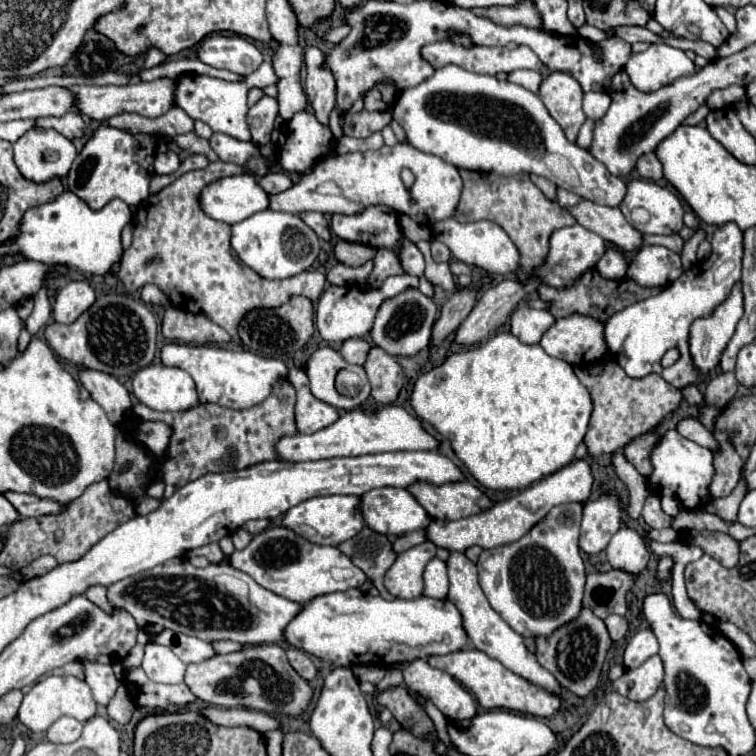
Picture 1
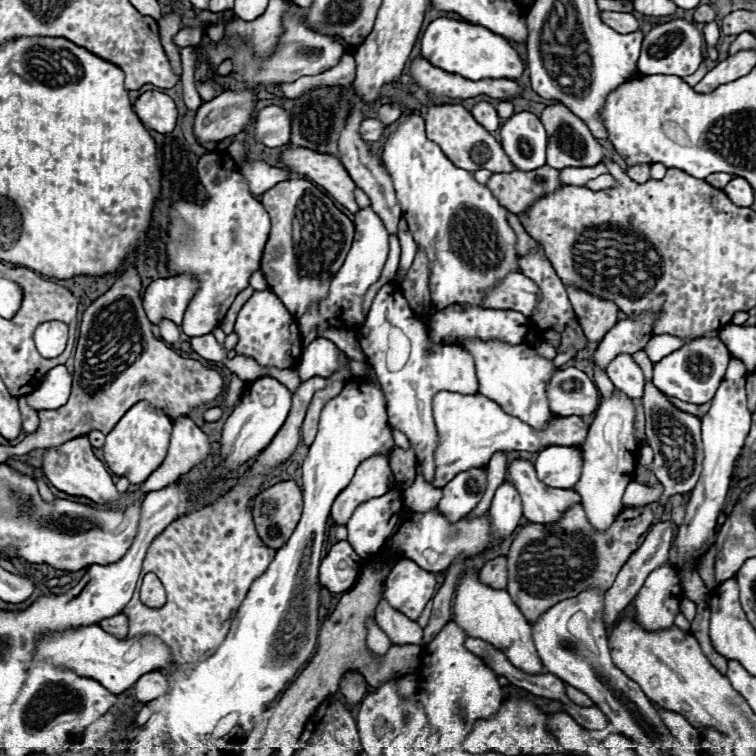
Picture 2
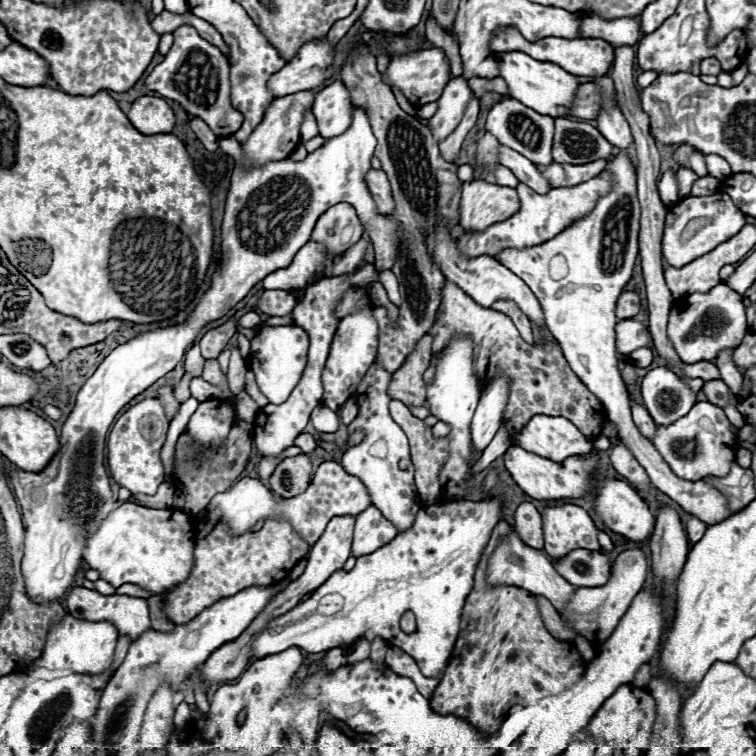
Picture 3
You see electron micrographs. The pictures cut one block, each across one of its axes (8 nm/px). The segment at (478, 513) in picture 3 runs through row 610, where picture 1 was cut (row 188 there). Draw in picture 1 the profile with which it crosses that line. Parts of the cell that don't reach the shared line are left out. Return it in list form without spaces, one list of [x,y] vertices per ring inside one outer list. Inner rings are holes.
[[[398,142],[396,146],[382,146],[374,152],[354,152],[354,154],[336,154],[326,160],[320,160],[312,166],[312,172],[300,174],[300,180],[280,194],[268,194],[268,208],[280,212],[322,212],[322,214],[356,214],[370,204],[386,204],[400,214],[408,214],[418,224],[432,226],[440,220],[454,216],[462,192],[462,178],[458,170],[444,162],[438,156],[426,154],[410,146],[408,142]],[[402,168],[412,170],[416,184],[412,190],[406,190],[400,172]],[[334,182],[338,188],[336,194],[324,194],[324,184]]]

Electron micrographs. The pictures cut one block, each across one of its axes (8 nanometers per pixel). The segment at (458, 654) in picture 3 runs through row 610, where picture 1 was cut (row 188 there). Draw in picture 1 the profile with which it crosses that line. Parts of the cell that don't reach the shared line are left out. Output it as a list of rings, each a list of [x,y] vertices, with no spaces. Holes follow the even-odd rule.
[[[460,170],[460,176],[464,180],[464,190],[462,190],[462,198],[456,208],[456,214],[454,214],[456,220],[458,222],[490,220],[502,226],[522,254],[522,272],[516,272],[520,280],[526,280],[532,268],[544,262],[552,232],[562,226],[576,224],[572,214],[568,214],[558,202],[548,200],[542,194],[542,190],[530,182],[528,174],[516,174],[516,176],[506,178],[506,176],[498,176],[490,172],[486,174],[486,172]]]

